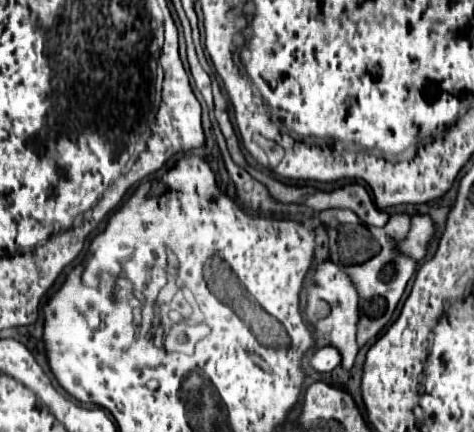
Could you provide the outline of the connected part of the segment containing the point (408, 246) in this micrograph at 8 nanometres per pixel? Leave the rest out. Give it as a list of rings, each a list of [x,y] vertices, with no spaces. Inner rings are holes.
[[[414,215],[408,239],[400,245],[400,249],[420,261],[428,253],[428,245],[434,233],[436,233],[436,225],[430,215]]]

